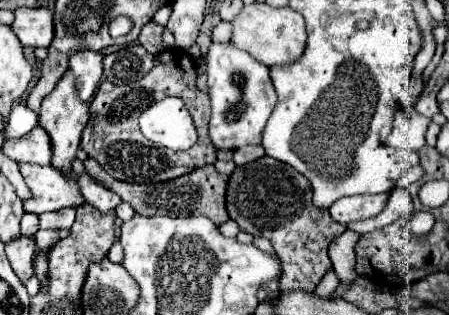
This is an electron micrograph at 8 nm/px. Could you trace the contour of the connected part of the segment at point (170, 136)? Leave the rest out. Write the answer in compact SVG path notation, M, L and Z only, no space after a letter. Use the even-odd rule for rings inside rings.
M164 97L162 101L150 105L140 115L140 129L152 143L174 151L190 149L196 141L192 115L184 101L174 97Z

